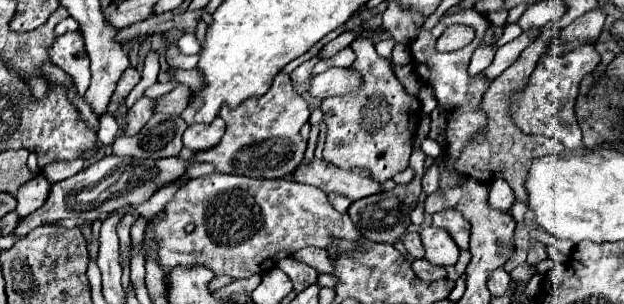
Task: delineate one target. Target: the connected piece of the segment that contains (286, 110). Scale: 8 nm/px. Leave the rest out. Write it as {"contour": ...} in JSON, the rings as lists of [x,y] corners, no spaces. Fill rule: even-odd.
{"contour":[[[280,72],[274,78],[270,92],[258,98],[248,98],[238,106],[238,110],[222,108],[222,116],[226,122],[226,134],[214,150],[206,154],[196,154],[200,162],[210,162],[218,172],[238,174],[250,178],[290,178],[290,174],[304,162],[306,142],[300,136],[300,128],[308,122],[310,110],[306,100],[296,94],[294,84],[288,74]]]}

